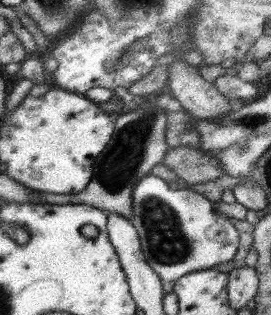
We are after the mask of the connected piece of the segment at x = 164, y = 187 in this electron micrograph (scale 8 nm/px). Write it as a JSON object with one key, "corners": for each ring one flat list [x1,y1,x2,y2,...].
{"corners":[[152,174,143,176,136,183,131,199,134,216,130,222,140,238,141,251,146,256,148,266,163,282,174,284,187,273,215,269,215,266,228,263,236,256,240,240,239,233,230,223,230,218,218,214,216,203,219,202,212,202,192,189,184,187,170,189,166,181]]}

